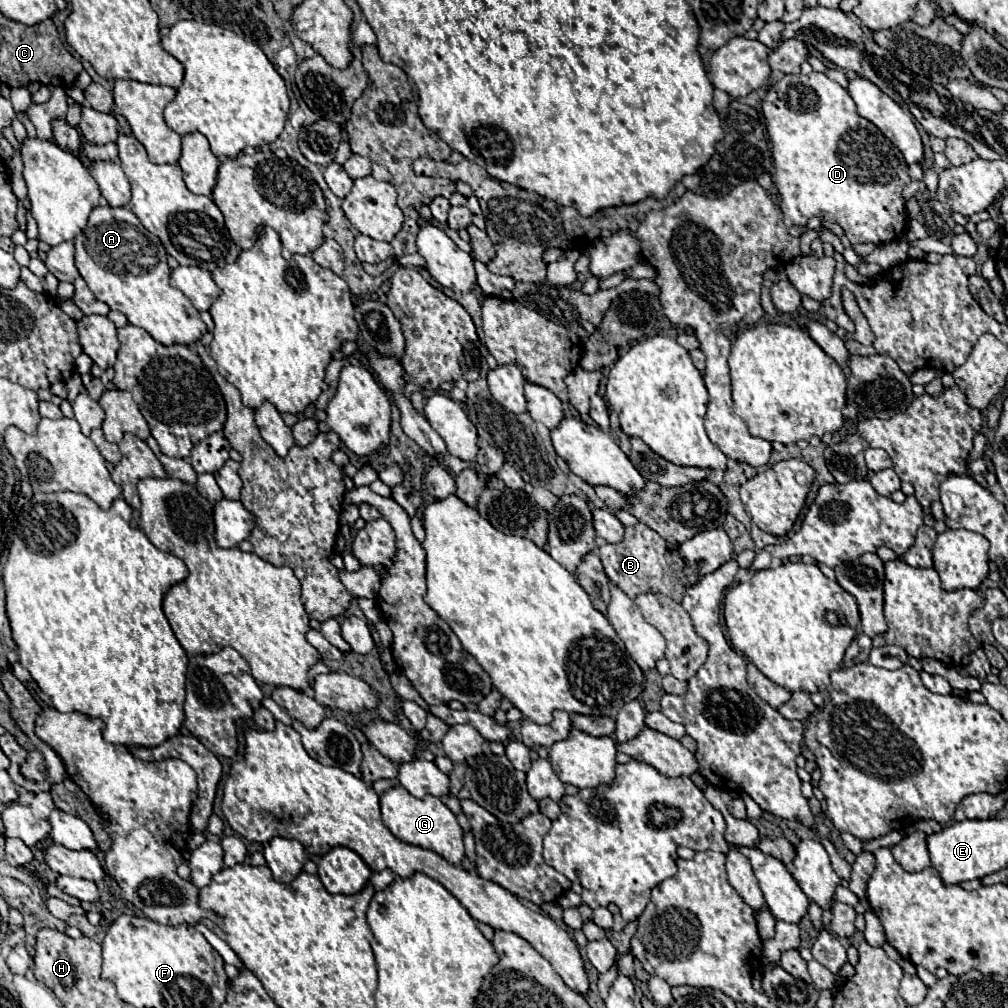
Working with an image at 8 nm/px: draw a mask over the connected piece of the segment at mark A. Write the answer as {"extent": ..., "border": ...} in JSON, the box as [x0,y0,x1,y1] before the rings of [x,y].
{"extent":[74,206,206,346],"border":[[[98,206],[92,210],[88,224],[74,238],[74,264],[88,288],[110,310],[122,312],[130,324],[144,328],[164,346],[192,344],[206,332],[206,324],[192,302],[168,284],[170,268],[160,238],[150,234],[128,206]]]}

